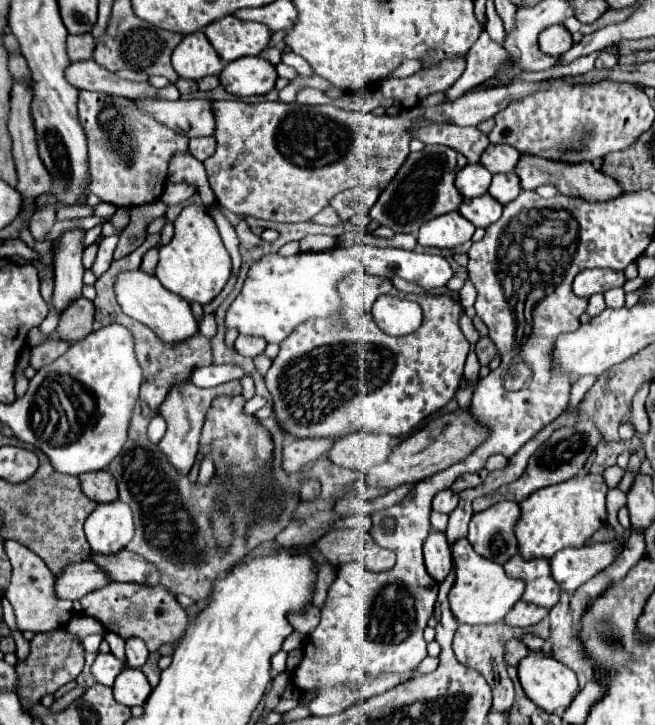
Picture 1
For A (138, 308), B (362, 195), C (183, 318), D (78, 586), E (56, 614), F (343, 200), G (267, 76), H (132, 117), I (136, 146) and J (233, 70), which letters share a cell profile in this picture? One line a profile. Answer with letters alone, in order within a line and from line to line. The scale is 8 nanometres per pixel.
A C
B F
D
E
G J
H I

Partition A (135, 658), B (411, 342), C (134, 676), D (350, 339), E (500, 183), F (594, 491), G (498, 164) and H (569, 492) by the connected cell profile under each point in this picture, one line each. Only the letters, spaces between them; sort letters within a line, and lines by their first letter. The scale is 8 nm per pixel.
A
B D
C
E
F H
G

